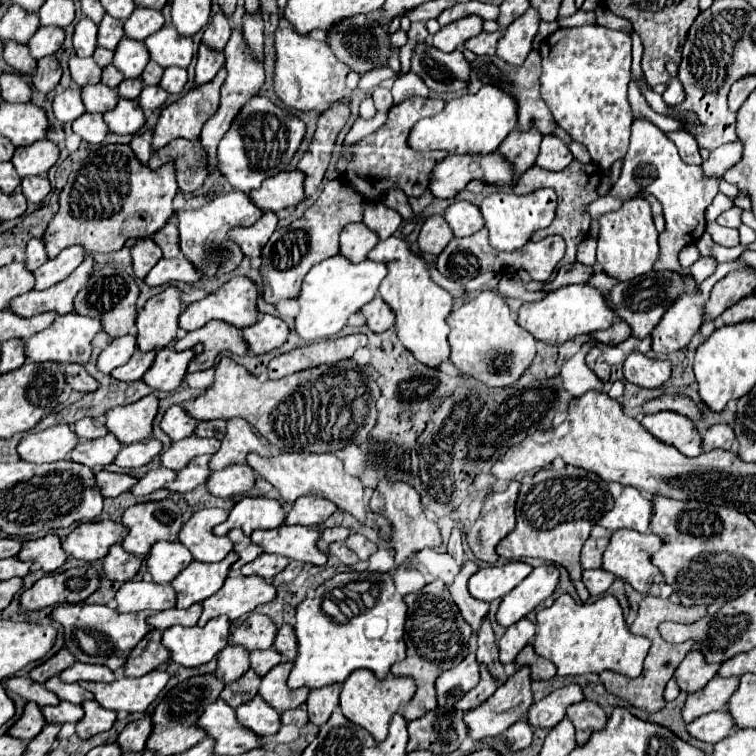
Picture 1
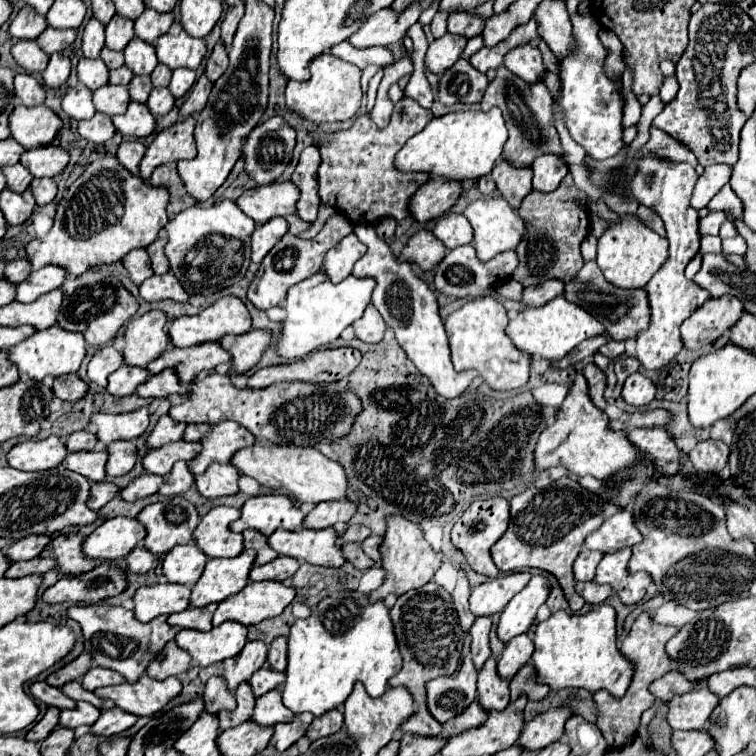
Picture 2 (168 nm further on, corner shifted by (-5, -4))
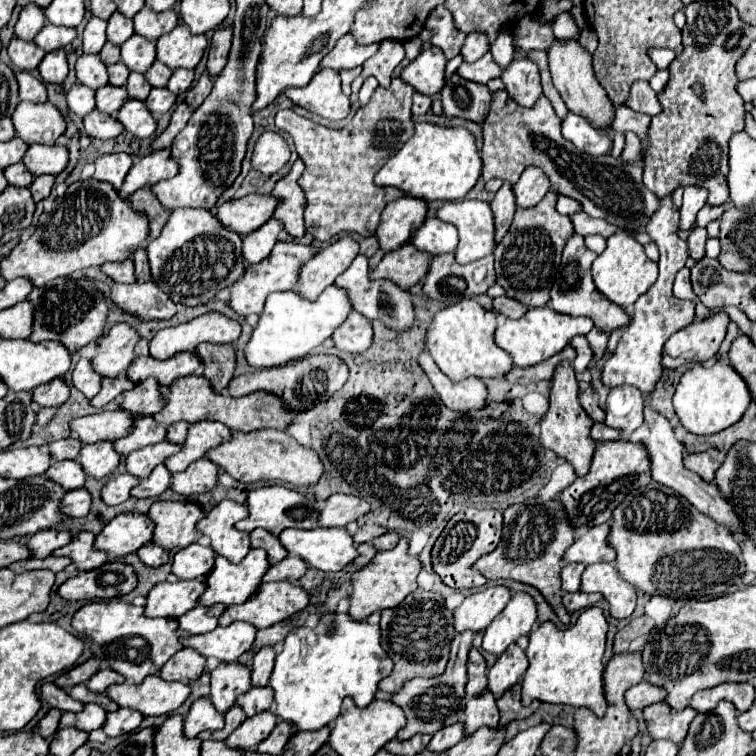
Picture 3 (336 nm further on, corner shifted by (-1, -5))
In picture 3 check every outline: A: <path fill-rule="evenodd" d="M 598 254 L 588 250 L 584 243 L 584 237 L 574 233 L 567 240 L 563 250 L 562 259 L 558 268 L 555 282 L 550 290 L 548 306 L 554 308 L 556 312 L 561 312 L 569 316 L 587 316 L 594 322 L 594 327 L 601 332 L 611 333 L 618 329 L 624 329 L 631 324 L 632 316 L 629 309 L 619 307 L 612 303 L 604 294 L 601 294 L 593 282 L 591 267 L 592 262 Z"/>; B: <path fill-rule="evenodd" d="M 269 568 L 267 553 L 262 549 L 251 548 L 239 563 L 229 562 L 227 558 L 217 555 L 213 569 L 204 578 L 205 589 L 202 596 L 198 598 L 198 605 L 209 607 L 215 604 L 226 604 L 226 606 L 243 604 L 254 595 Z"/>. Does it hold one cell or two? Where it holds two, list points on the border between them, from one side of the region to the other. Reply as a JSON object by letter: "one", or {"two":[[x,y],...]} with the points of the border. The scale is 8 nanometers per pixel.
{"A":"one","B":"one"}

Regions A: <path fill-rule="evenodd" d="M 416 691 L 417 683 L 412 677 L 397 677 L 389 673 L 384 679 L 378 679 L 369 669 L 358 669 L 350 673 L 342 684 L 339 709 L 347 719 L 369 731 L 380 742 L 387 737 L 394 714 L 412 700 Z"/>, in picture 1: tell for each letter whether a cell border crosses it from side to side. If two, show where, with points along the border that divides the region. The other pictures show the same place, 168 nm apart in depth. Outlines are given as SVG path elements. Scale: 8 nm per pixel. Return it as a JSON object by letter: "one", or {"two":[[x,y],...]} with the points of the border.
{"A":"one"}

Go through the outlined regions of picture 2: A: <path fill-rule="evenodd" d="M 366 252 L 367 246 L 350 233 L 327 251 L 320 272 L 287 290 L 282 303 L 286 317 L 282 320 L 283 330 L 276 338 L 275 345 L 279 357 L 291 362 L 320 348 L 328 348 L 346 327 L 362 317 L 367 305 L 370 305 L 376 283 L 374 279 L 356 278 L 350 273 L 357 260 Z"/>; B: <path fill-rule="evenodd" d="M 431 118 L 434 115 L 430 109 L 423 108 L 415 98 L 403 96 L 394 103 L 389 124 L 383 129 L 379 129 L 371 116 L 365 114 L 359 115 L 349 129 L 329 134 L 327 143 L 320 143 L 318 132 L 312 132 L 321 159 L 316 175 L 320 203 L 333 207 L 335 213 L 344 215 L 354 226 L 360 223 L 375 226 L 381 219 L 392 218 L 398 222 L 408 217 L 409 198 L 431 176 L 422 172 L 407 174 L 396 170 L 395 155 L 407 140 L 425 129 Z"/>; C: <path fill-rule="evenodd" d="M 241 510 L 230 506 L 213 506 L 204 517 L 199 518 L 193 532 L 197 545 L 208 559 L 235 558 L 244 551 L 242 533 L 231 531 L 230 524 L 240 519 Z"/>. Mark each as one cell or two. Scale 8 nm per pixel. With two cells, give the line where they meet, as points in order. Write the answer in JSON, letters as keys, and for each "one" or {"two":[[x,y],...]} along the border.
{"A":{"two":[[320,272],[331,283],[338,282],[349,273]]},"B":"one","C":"one"}

